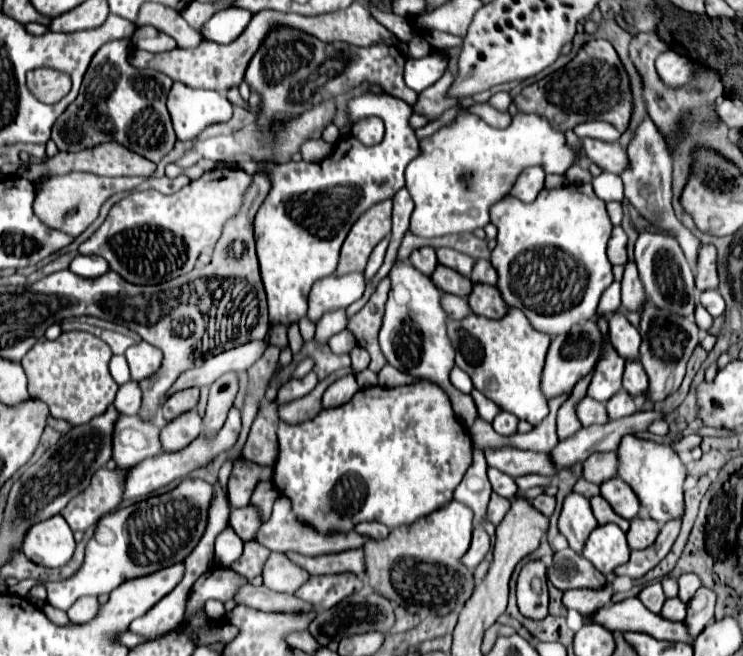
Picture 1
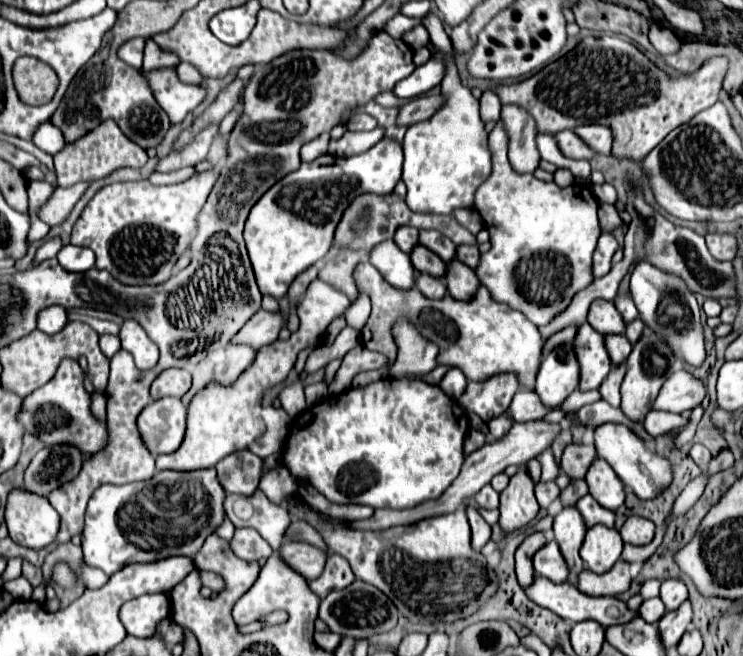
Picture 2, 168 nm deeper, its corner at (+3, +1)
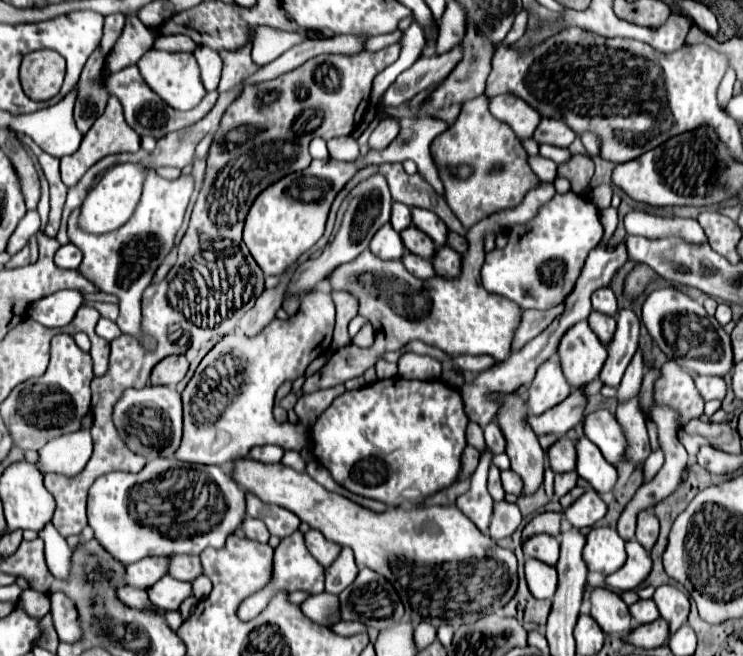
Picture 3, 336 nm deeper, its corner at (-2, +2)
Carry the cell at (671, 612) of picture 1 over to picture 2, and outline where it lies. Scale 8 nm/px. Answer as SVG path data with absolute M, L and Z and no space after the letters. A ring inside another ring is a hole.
M650 598L650 600L642 602L638 612L640 612L640 618L648 620L648 624L656 624L662 618L662 614L666 612L666 608L658 598Z

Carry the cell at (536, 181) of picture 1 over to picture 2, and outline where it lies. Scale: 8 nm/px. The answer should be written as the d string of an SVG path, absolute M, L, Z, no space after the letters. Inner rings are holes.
M504 104L500 122L508 134L508 158L516 172L534 172L540 154L536 150L536 122L518 104Z

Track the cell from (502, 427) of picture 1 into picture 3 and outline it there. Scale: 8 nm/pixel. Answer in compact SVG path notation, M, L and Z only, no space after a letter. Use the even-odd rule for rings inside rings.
M491 421L483 431L485 431L485 443L487 443L489 449L493 451L493 455L505 453L505 435L503 435L503 431L499 429L497 421Z

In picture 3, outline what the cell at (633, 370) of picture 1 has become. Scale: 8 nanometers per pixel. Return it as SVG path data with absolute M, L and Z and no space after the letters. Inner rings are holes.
M593 311L589 315L589 325L593 327L593 331L601 339L601 343L605 343L605 347L613 341L613 335L615 335L615 329L617 329L615 317L607 317L607 315L601 315L601 313Z

